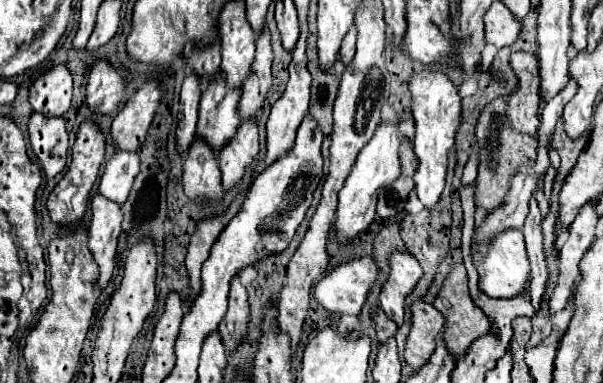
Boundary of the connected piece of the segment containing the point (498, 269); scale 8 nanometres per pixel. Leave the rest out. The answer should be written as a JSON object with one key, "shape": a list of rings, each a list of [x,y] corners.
{"shape":[[[507,228],[503,232],[499,232],[489,242],[489,252],[487,252],[485,260],[481,264],[477,264],[477,272],[479,272],[479,290],[483,294],[505,294],[505,298],[507,298],[507,296],[515,296],[521,290],[525,290],[529,286],[531,268],[529,268],[523,232],[519,228]]]}

